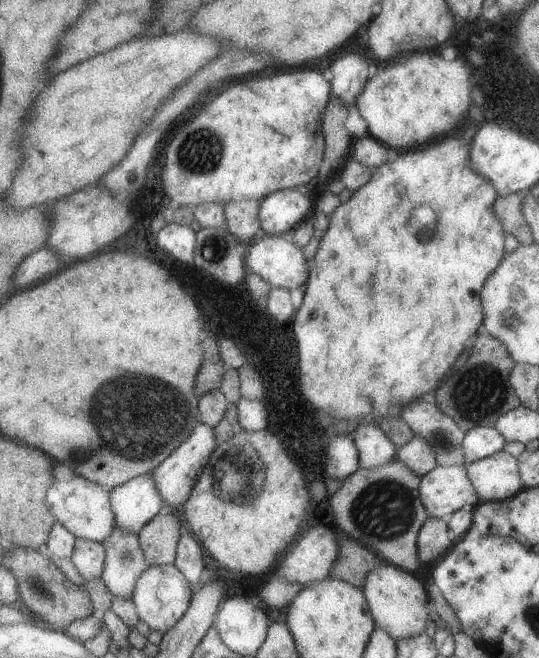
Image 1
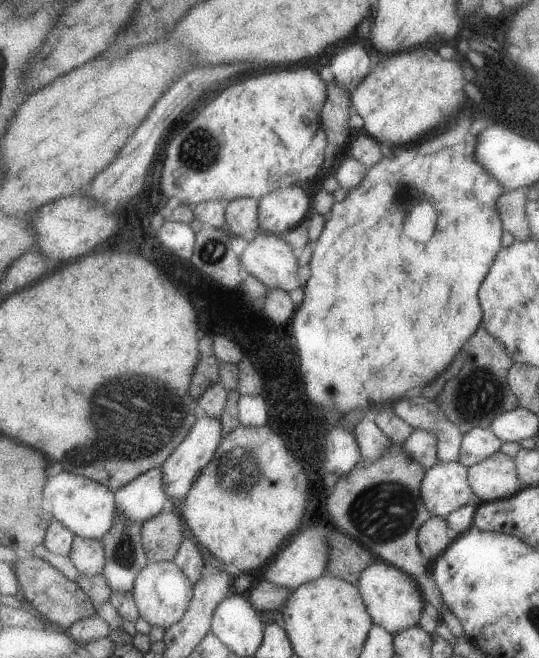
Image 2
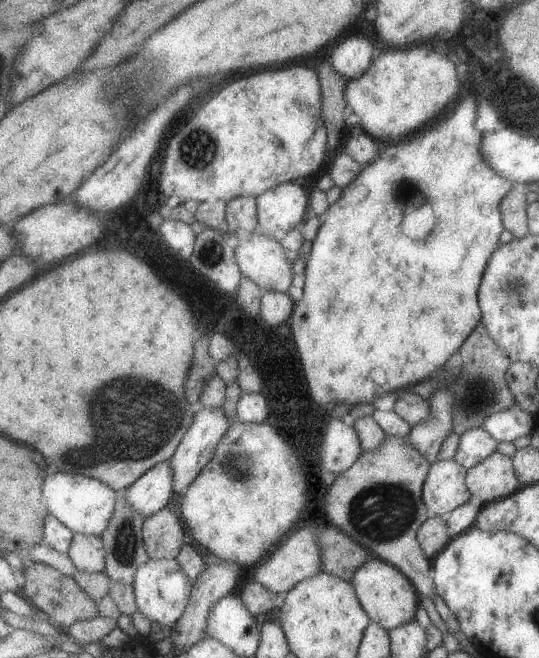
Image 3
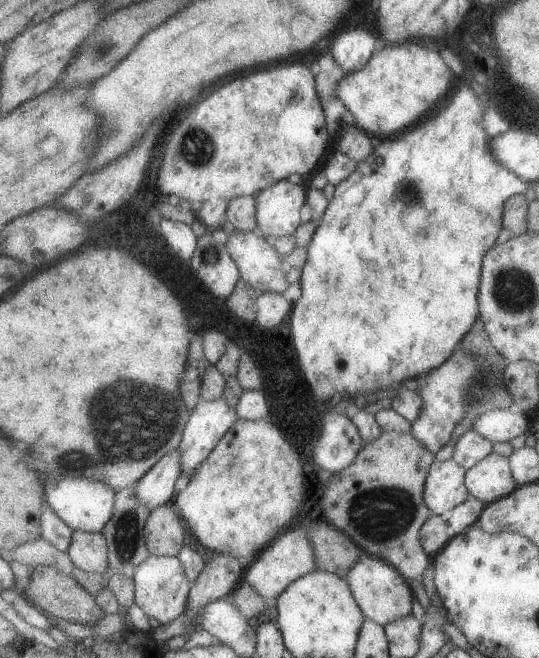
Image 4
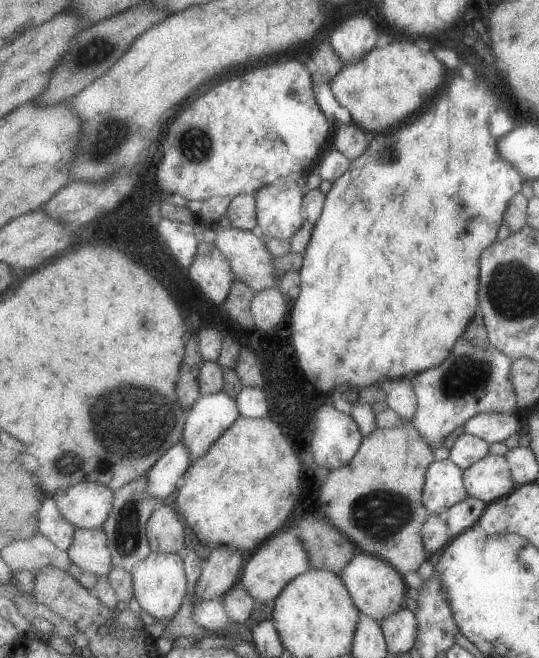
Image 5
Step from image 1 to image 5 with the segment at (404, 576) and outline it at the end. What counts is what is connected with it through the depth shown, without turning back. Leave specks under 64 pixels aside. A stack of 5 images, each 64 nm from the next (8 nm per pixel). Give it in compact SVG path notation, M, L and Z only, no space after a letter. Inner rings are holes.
M359 550L353 562L345 566L341 577L349 588L351 596L354 597L354 602L358 605L360 612L370 616L373 620L383 622L387 616L399 612L401 608L407 608L405 596L408 597L408 586L404 576L381 557Z

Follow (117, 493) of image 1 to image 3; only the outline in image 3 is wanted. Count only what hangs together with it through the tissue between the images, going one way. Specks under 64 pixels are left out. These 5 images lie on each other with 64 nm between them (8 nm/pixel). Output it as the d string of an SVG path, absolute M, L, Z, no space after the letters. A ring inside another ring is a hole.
M168 459L123 491L122 496L147 518L166 508L175 496L173 488L174 471L172 460Z

